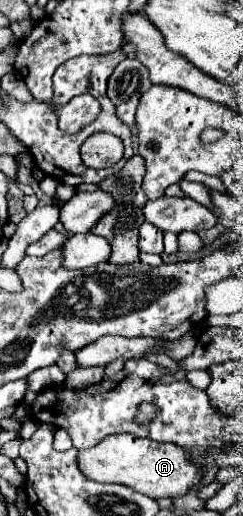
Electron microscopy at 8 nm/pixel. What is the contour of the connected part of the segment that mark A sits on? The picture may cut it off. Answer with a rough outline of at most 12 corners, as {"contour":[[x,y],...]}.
{"contour":[[131,434],[79,452],[79,470],[153,500],[201,478],[169,442]]}

